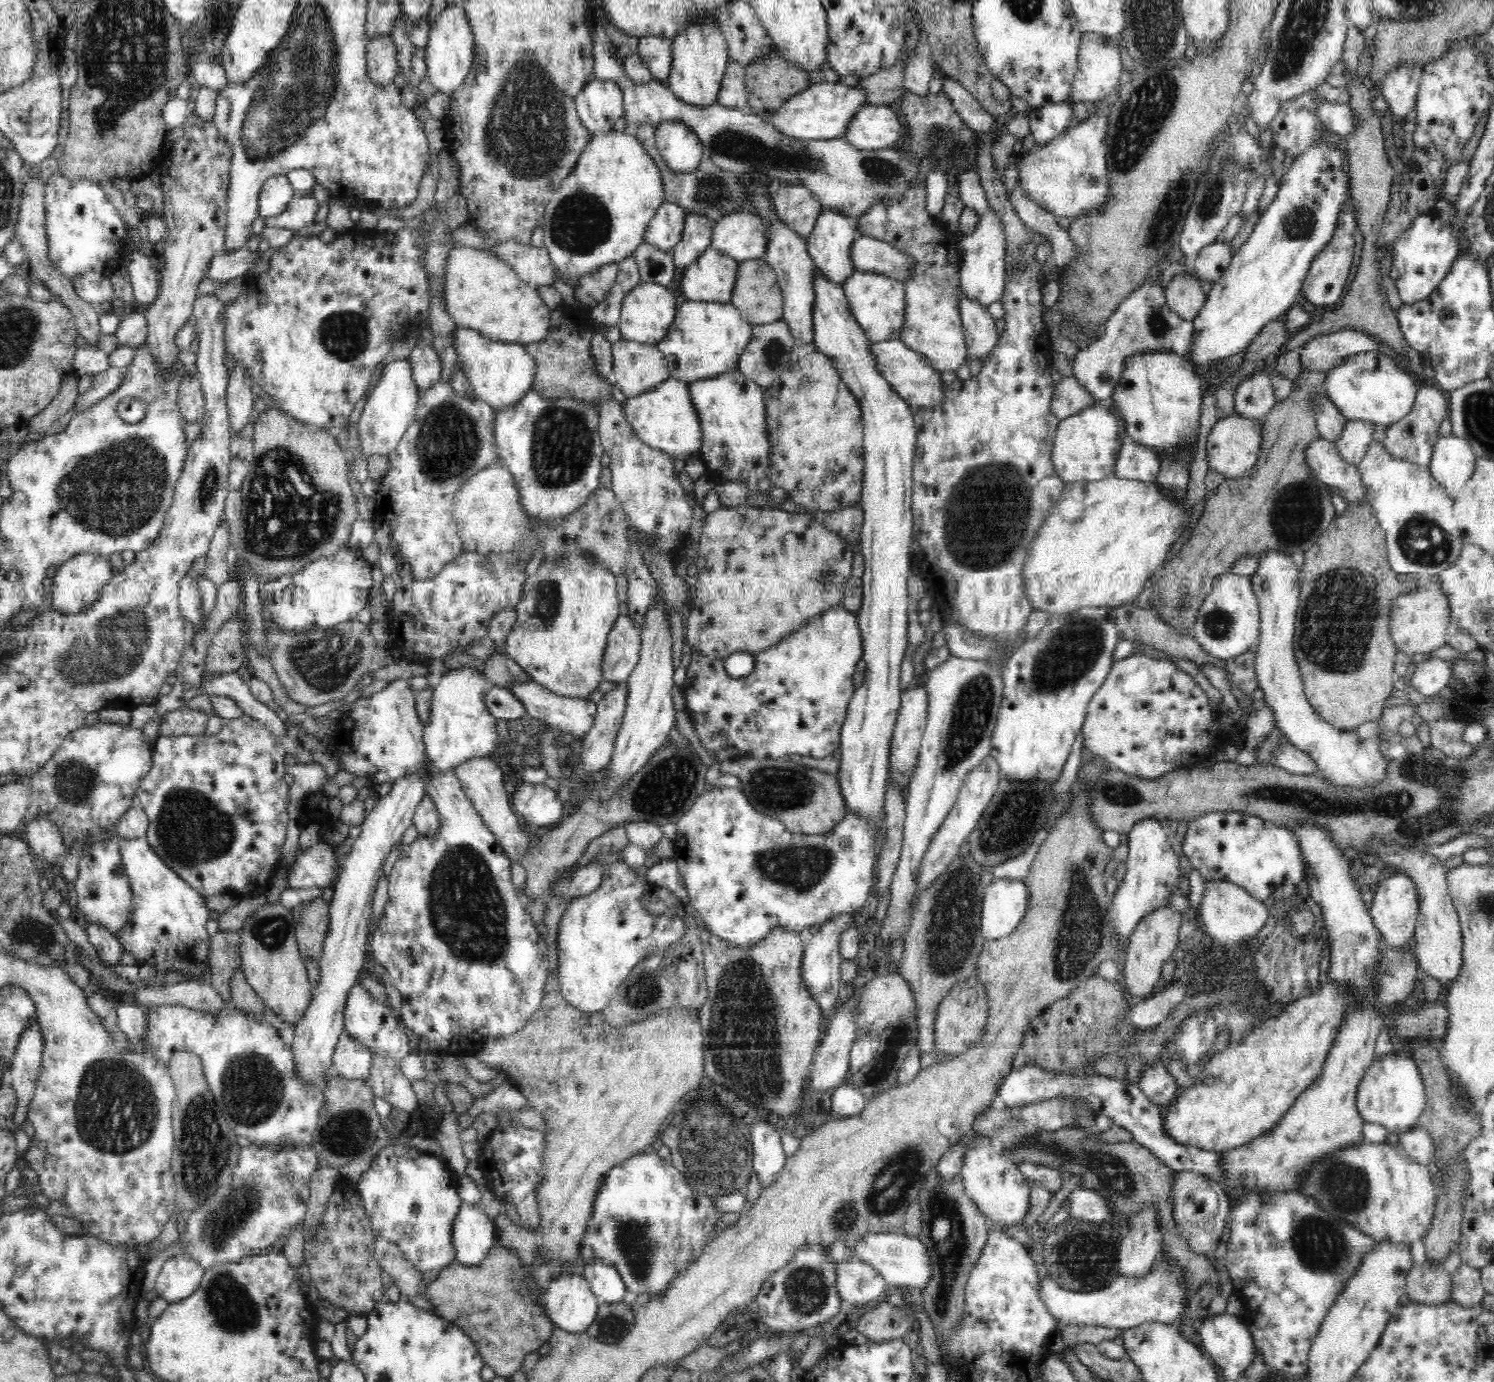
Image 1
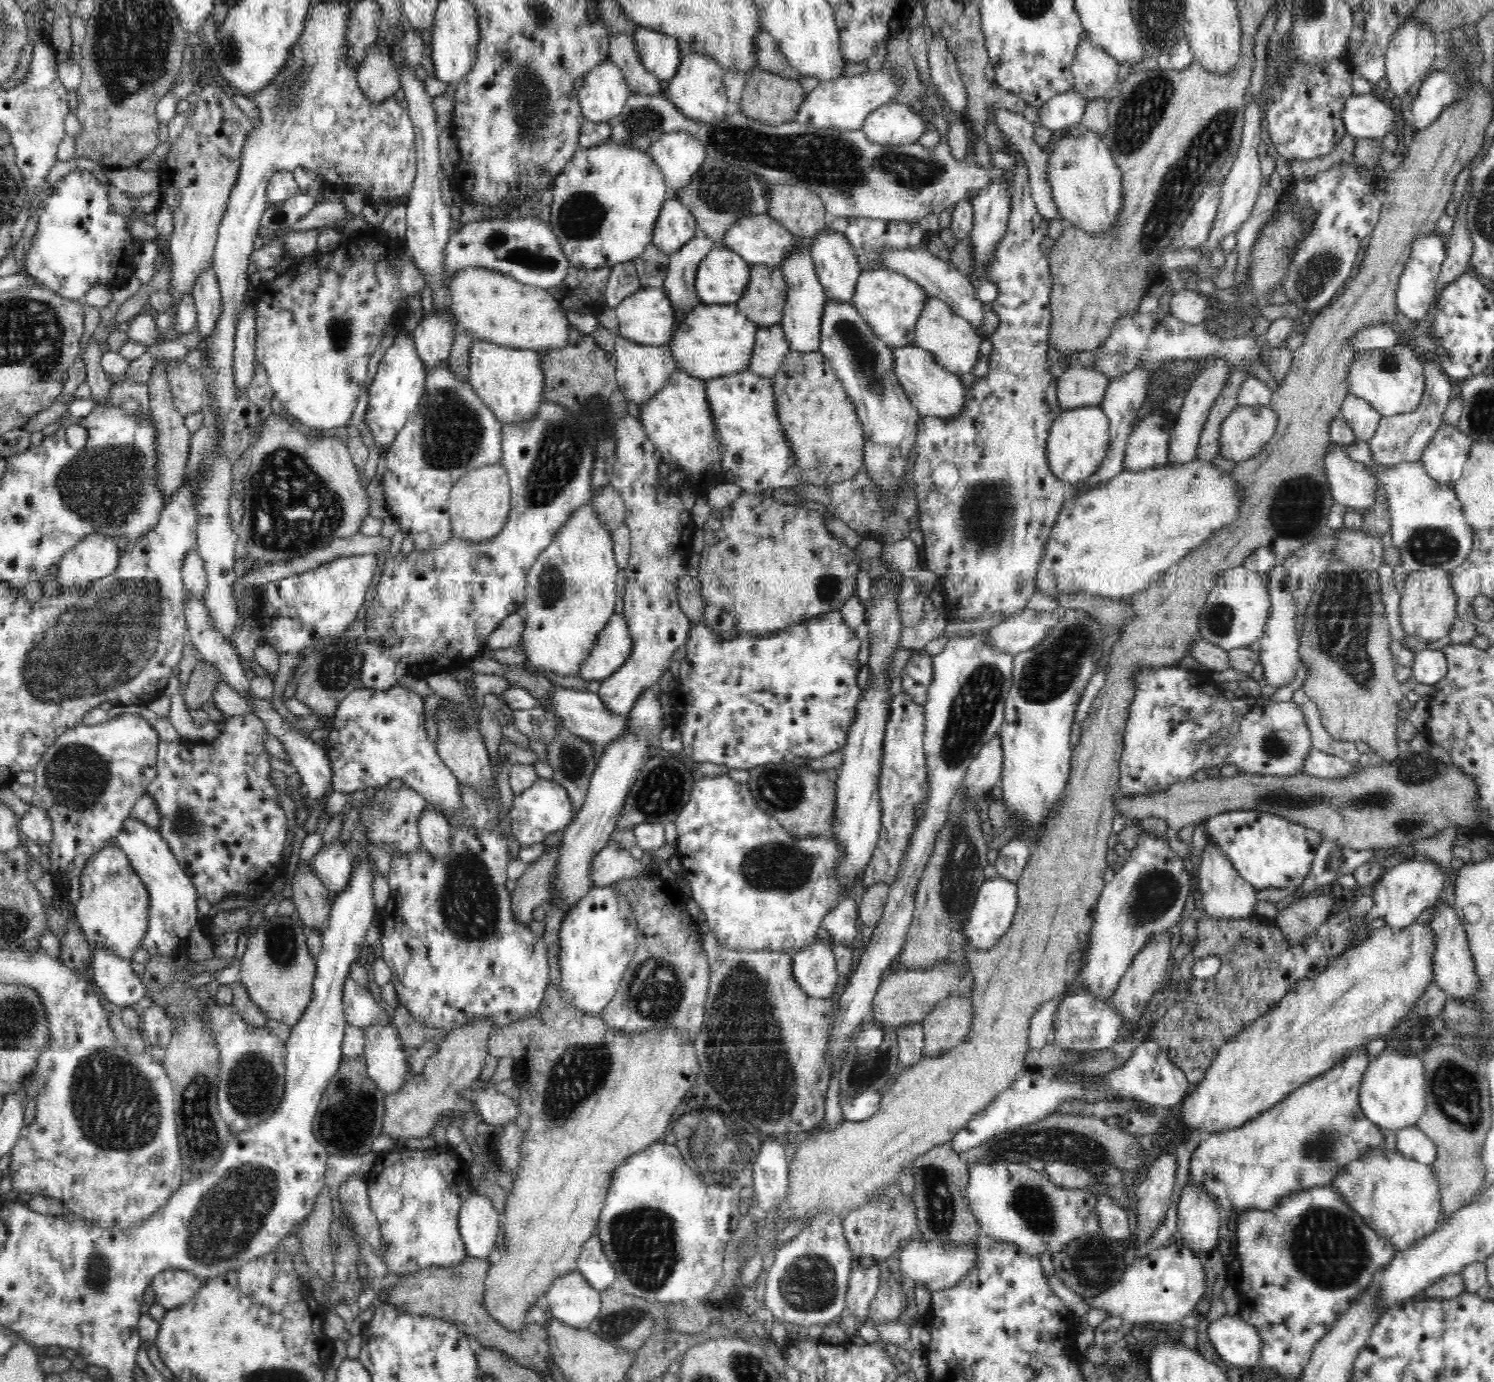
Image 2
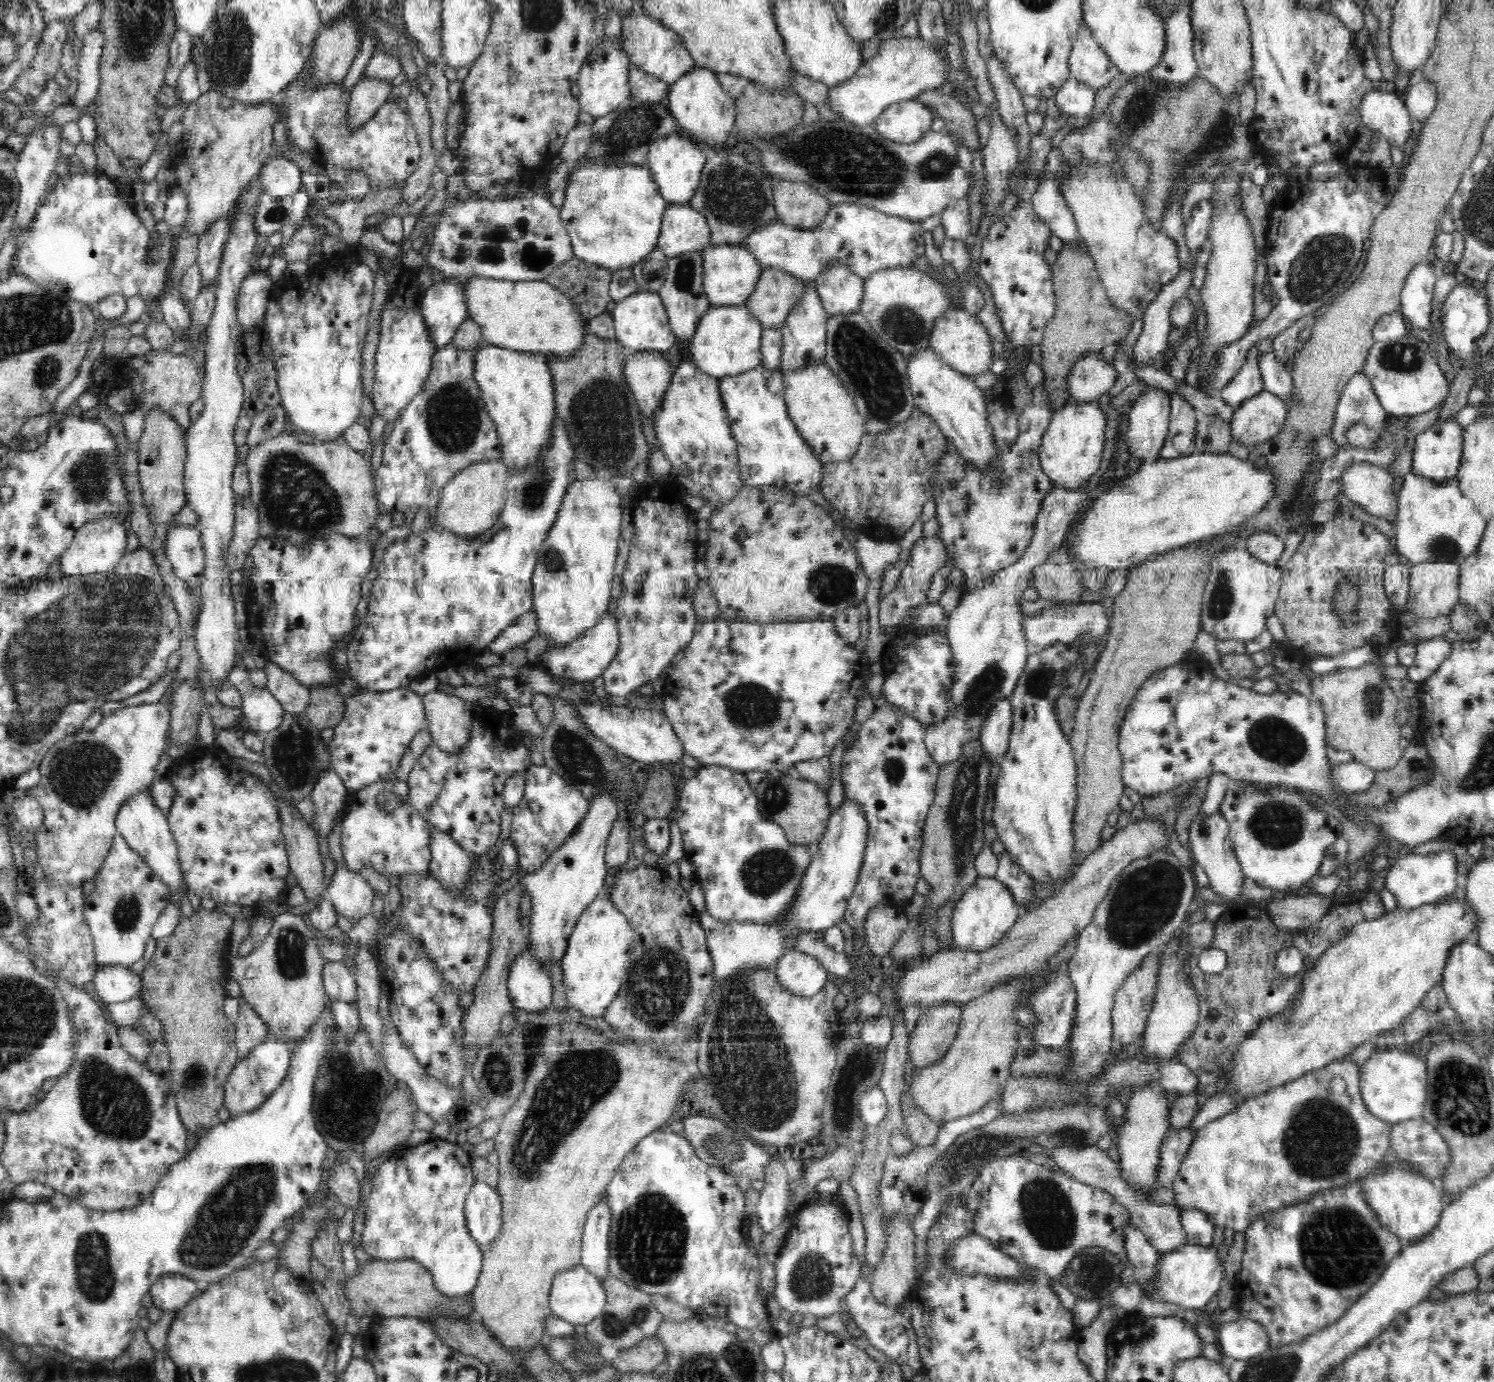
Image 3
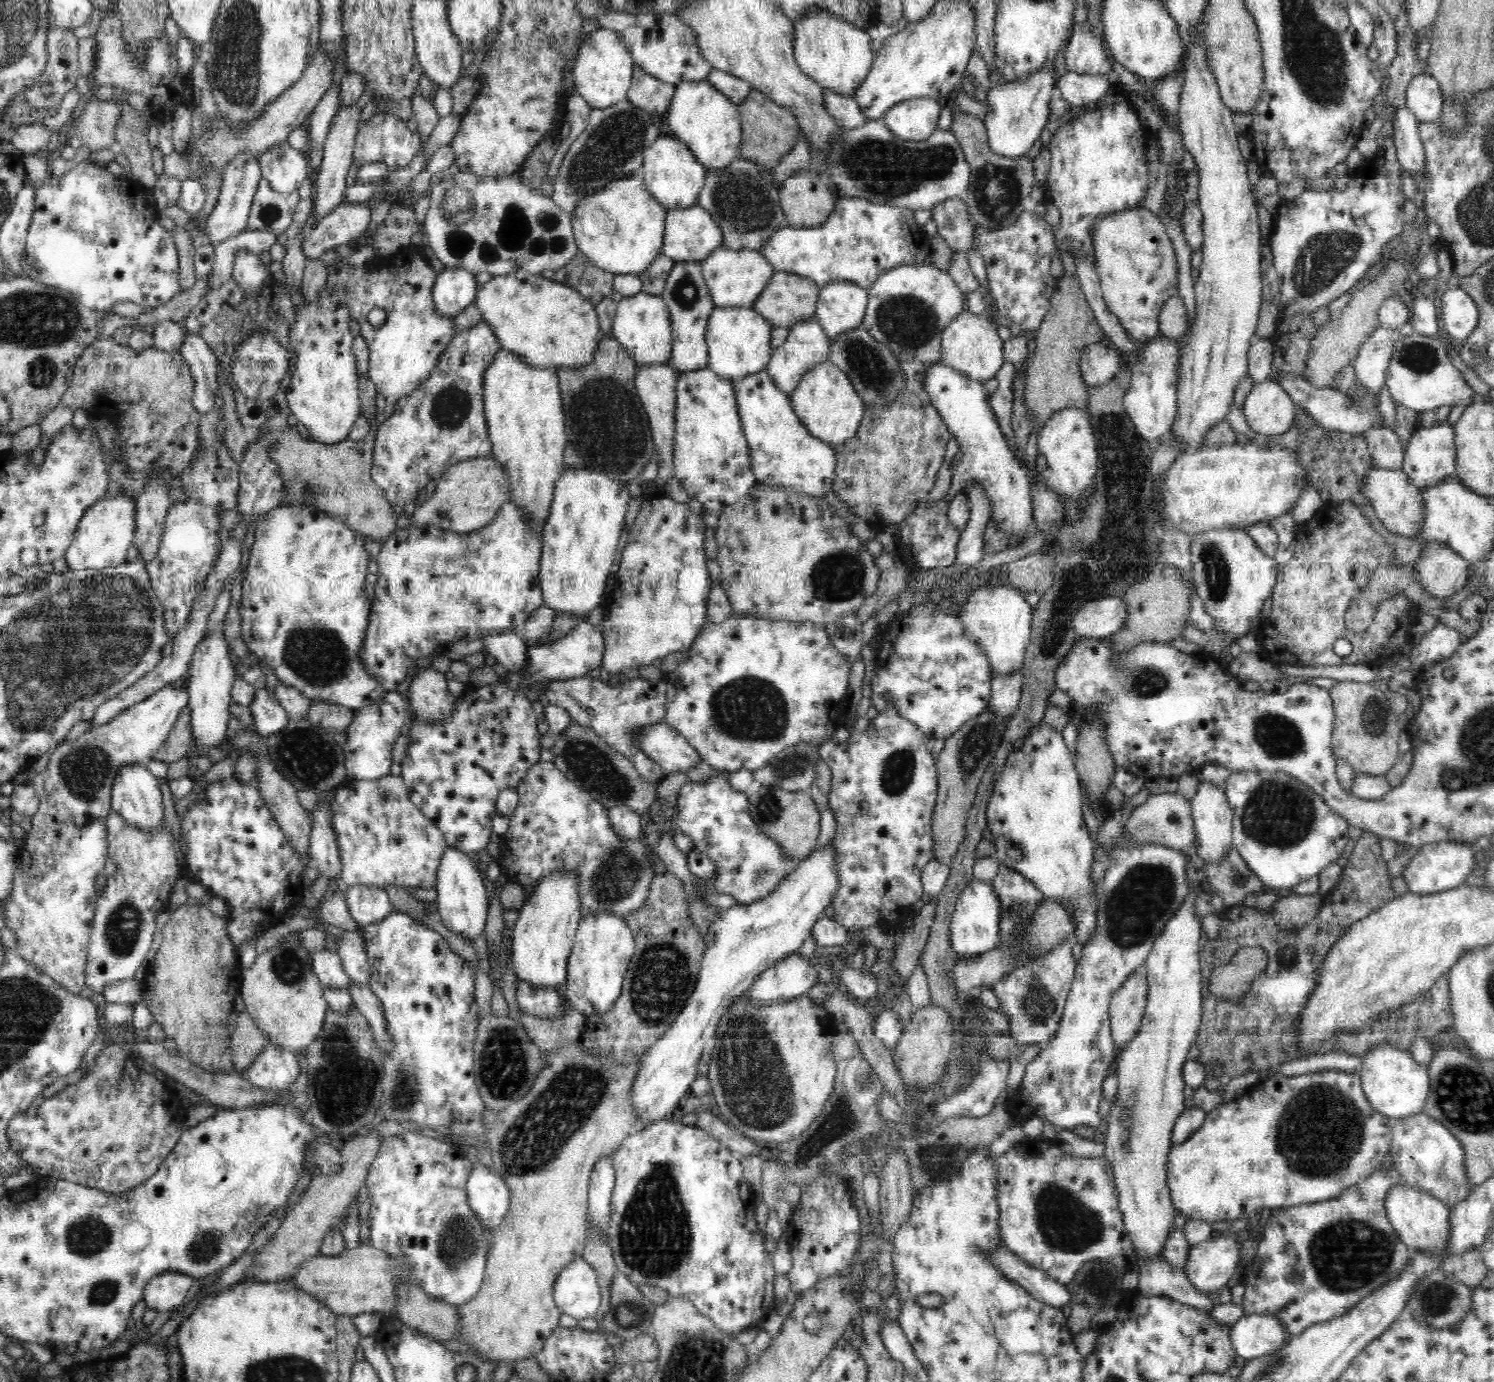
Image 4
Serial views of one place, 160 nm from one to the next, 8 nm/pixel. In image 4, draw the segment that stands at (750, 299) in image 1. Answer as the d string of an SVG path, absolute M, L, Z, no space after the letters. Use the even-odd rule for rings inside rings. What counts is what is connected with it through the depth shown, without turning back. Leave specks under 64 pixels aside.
M775 271L768 281L768 286L762 290L759 298L756 298L752 309L768 320L772 326L789 328L798 322L810 320L816 314L820 286L809 278L798 276L797 274Z

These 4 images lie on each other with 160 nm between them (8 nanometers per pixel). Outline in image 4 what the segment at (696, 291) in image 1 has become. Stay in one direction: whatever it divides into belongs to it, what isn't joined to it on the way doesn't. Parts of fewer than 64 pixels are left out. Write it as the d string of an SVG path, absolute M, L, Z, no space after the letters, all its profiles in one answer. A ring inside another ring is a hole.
M720 246L700 263L703 279L716 307L752 308L775 273L773 265L759 251L750 249L734 250Z

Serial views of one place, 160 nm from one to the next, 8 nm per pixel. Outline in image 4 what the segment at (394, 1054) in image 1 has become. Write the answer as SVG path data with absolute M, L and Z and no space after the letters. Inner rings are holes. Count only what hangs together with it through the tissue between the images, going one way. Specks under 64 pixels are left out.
M324 948L322 951L311 953L311 955L314 974L319 978L325 989L348 989L351 980L344 970L339 954L332 953Z

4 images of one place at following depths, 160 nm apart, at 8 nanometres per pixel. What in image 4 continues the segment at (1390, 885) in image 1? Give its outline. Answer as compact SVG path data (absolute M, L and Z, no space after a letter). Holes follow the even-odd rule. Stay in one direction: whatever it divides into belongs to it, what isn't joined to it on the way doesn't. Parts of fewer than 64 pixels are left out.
M1439 841L1420 848L1418 854L1409 860L1401 875L1408 885L1408 893L1432 894L1462 885L1466 877L1476 868L1477 864L1474 864L1474 861L1472 844Z

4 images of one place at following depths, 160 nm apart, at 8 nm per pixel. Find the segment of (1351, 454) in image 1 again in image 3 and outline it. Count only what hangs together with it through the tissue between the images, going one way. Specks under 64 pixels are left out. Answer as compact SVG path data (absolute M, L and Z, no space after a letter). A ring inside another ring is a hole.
M1358 372L1342 391L1330 437L1341 449L1347 448L1350 446L1346 439L1348 428L1361 423L1370 429L1382 430L1387 415L1373 391L1370 379L1364 373Z

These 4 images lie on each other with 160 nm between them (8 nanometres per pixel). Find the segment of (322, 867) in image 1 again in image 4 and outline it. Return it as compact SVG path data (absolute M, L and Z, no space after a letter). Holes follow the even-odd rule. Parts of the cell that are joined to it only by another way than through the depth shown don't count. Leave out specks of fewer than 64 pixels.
M374 885L343 886L346 907L358 925L369 925L383 920L394 912L388 893Z

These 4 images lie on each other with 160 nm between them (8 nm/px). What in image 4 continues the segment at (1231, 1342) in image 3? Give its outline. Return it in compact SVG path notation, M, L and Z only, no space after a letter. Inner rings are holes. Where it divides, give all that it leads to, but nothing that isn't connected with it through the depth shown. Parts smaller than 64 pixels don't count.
M1270 1314L1245 1315L1231 1326L1229 1337L1235 1354L1247 1360L1274 1352L1290 1338L1282 1321Z

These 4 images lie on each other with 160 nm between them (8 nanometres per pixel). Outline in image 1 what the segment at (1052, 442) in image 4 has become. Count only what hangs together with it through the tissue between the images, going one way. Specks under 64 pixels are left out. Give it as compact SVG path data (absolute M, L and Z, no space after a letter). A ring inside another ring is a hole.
M1110 402L1092 404L1059 423L1052 446L1055 474L1069 483L1100 481L1110 477L1123 444L1119 418L1108 409Z

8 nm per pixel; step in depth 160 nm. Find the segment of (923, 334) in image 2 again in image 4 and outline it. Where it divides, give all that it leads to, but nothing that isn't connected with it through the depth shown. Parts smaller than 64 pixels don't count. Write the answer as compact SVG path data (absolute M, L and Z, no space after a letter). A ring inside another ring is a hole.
M965 310L946 326L941 346L941 363L959 370L975 381L996 377L1005 362L1004 341L998 335L998 326L991 323L986 313L974 315Z

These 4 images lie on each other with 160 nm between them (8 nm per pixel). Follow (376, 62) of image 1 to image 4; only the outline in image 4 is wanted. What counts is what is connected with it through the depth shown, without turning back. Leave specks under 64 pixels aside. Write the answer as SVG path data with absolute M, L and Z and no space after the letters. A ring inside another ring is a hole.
M349 104L338 109L335 114L323 150L321 167L317 174L317 194L315 198L315 215L317 222L331 213L338 205L344 202L346 192L346 176L353 161L353 149L360 128L361 109L356 104Z

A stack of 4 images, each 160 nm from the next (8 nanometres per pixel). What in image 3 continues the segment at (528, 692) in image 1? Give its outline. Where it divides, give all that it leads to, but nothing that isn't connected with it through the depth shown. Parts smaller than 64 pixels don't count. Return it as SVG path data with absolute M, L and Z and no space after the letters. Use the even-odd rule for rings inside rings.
M580 701L575 704L579 718L586 730L603 740L608 746L615 748L633 765L639 761L650 767L666 766L668 763L682 762L684 747L674 732L672 723L662 711L622 706L621 703L602 705L596 701Z

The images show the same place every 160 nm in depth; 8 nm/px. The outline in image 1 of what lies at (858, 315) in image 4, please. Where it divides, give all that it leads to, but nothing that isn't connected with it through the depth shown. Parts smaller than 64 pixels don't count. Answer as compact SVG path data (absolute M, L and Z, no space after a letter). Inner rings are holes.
M823 207L813 231L810 236L807 236L805 241L813 264L826 279L842 284L847 278L852 276L855 269L851 259L851 246L857 237L857 225L852 218L840 213L840 211Z

